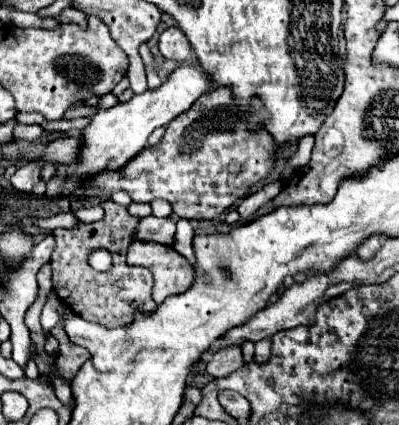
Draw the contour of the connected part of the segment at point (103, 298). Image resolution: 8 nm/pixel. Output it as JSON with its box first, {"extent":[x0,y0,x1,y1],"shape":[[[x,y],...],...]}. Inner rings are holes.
{"extent":[50,200,156,328],"shape":[[[104,200],[100,206],[104,208],[102,220],[92,224],[78,222],[72,230],[56,228],[52,232],[56,238],[56,246],[50,258],[52,286],[56,296],[80,318],[88,322],[98,322],[108,328],[118,328],[132,324],[136,310],[156,310],[156,302],[152,300],[152,272],[142,266],[128,266],[126,262],[126,252],[130,242],[136,238],[136,228],[140,220],[130,216],[126,206],[120,206],[112,200]],[[98,248],[104,248],[112,254],[112,266],[106,272],[98,272],[88,264],[88,254]]]}

